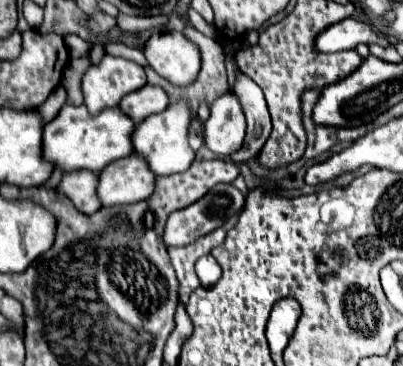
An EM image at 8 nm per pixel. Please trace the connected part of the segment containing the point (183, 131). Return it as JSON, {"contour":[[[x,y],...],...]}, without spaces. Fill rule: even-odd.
{"contour":[[[180,98],[176,104],[168,106],[164,112],[152,114],[136,126],[136,132],[132,136],[134,152],[146,156],[150,168],[154,168],[154,172],[160,174],[160,176],[170,176],[170,174],[176,174],[176,172],[184,172],[194,160],[194,152],[188,146],[190,122],[192,122],[190,104],[188,104],[186,98]]]}

